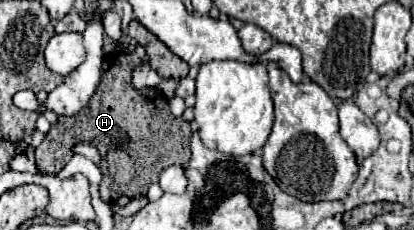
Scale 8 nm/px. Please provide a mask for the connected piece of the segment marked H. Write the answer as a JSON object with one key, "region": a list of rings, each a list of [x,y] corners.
{"region":[[[115,52],[115,54],[111,54],[111,56],[107,56],[107,58],[105,58],[105,60],[103,60],[103,76],[101,76],[101,84],[99,84],[99,90],[97,90],[97,92],[95,92],[95,96],[93,96],[93,98],[91,98],[91,102],[89,102],[89,104],[87,104],[87,106],[85,106],[85,108],[83,108],[83,110],[81,110],[81,112],[79,112],[79,114],[75,114],[75,116],[71,116],[71,118],[59,118],[59,122],[57,122],[57,124],[55,124],[55,126],[51,126],[51,130],[49,130],[49,132],[47,132],[47,136],[45,136],[45,140],[43,140],[43,142],[41,142],[41,144],[39,144],[39,146],[37,146],[37,148],[35,148],[35,164],[37,164],[37,168],[39,168],[39,172],[41,172],[41,174],[57,174],[57,172],[61,172],[61,170],[63,170],[63,166],[65,166],[65,164],[67,164],[67,162],[69,162],[69,158],[71,158],[71,156],[73,156],[73,154],[71,154],[71,148],[73,148],[73,146],[75,146],[75,144],[77,144],[77,140],[89,140],[89,142],[91,142],[91,144],[95,144],[95,146],[97,146],[97,148],[99,148],[99,152],[109,152],[109,150],[113,150],[113,152],[109,152],[109,154],[107,154],[107,158],[105,158],[105,160],[107,160],[107,164],[109,164],[109,172],[111,172],[111,174],[113,174],[113,178],[115,178],[115,180],[117,180],[117,182],[119,182],[119,184],[121,184],[121,186],[123,186],[123,184],[125,184],[125,186],[127,186],[127,188],[131,188],[131,186],[133,186],[133,188],[135,188],[135,170],[137,170],[137,190],[127,190],[127,188],[125,188],[125,186],[123,186],[123,188],[119,188],[119,184],[117,184],[117,182],[115,182],[115,180],[113,180],[113,178],[111,178],[111,174],[109,174],[109,172],[107,172],[107,164],[105,164],[105,160],[103,160],[103,162],[101,162],[101,172],[103,172],[103,182],[101,182],[101,198],[103,198],[103,202],[109,202],[109,204],[113,204],[113,202],[117,202],[117,200],[119,200],[119,198],[121,198],[121,196],[129,196],[129,198],[139,198],[139,196],[145,196],[145,194],[147,194],[147,190],[149,190],[149,186],[151,186],[151,184],[155,184],[155,182],[157,182],[157,180],[159,180],[159,174],[161,174],[161,172],[163,172],[163,170],[165,170],[165,168],[167,168],[167,166],[171,166],[171,164],[179,164],[179,166],[185,166],[185,164],[187,164],[187,162],[189,162],[189,158],[191,158],[191,150],[189,150],[189,140],[191,140],[191,130],[189,130],[189,128],[187,128],[187,134],[185,134],[185,132],[147,132],[147,124],[167,124],[167,120],[169,120],[169,118],[171,118],[171,116],[173,116],[173,114],[171,114],[171,110],[169,110],[169,104],[167,104],[167,98],[165,98],[165,96],[163,96],[163,94],[161,94],[161,92],[157,92],[157,90],[147,90],[147,92],[143,92],[143,90],[135,90],[135,88],[131,88],[131,68],[135,68],[135,56],[123,56],[123,52]]]}

